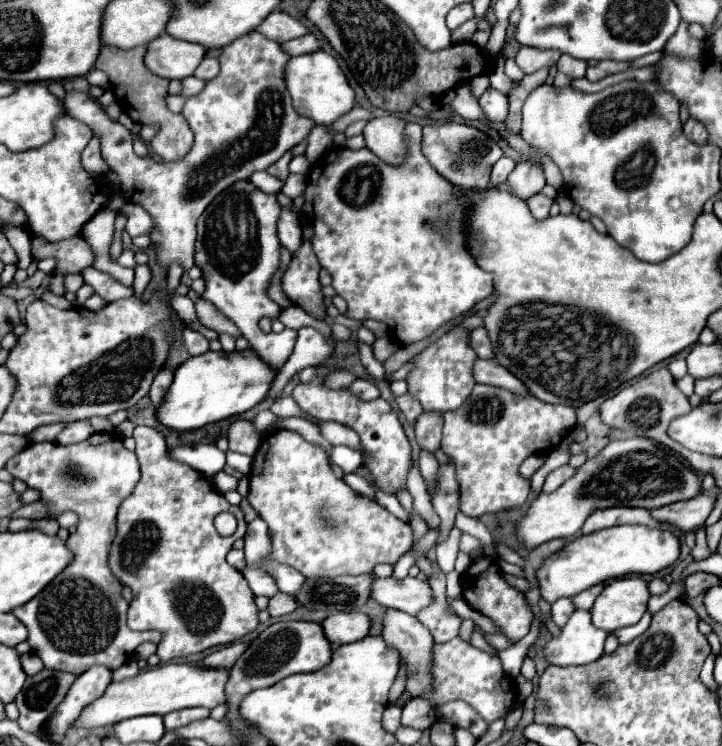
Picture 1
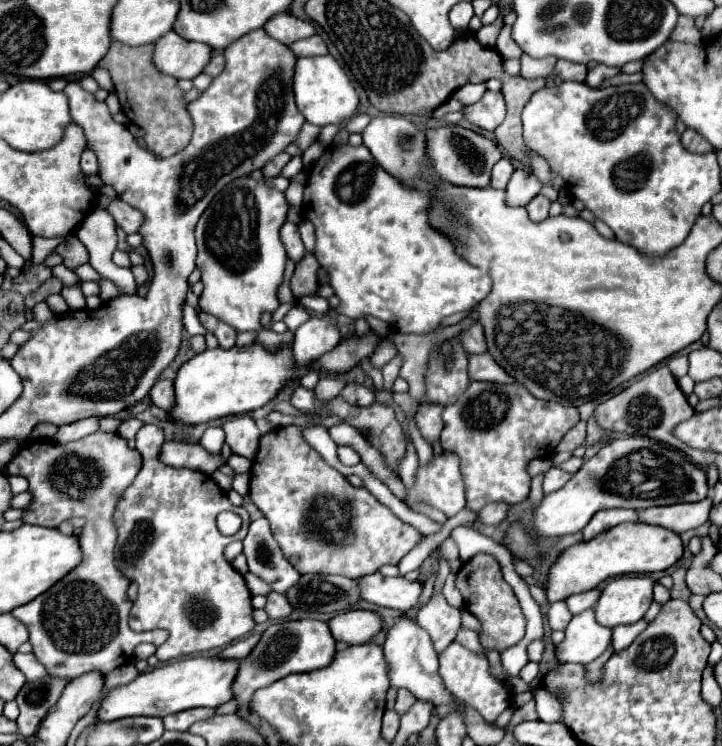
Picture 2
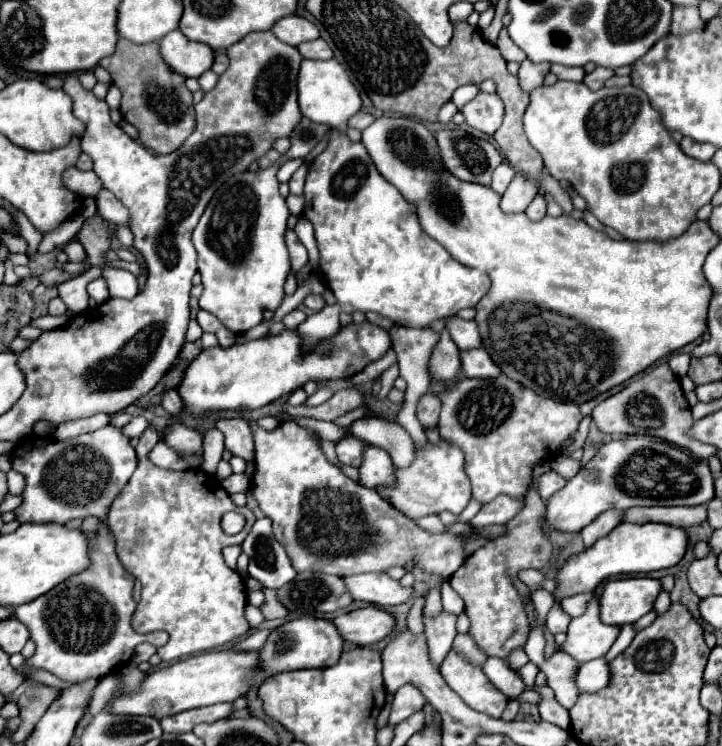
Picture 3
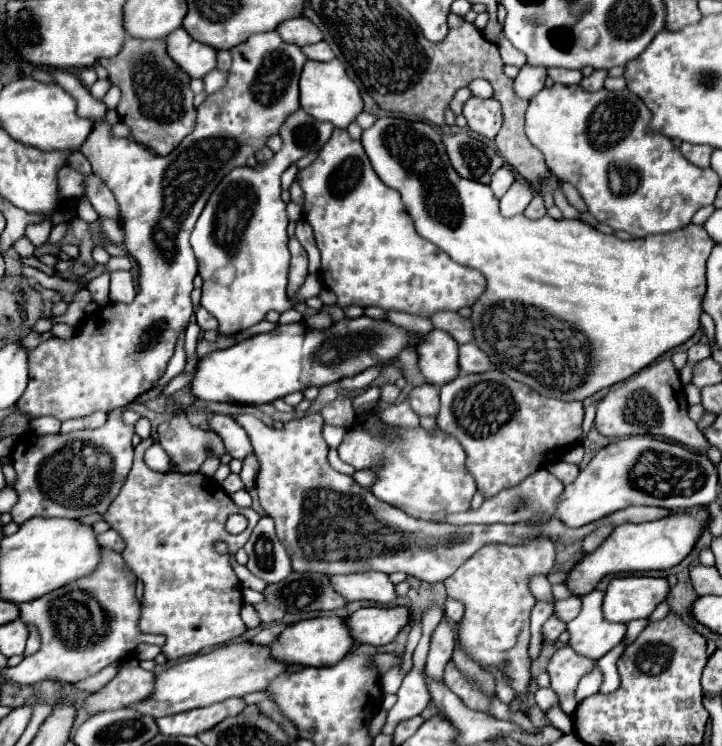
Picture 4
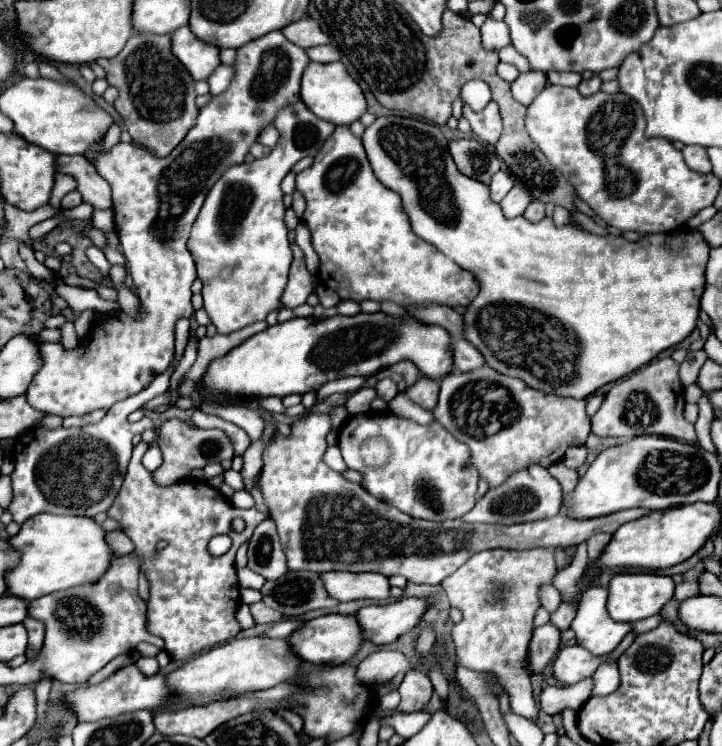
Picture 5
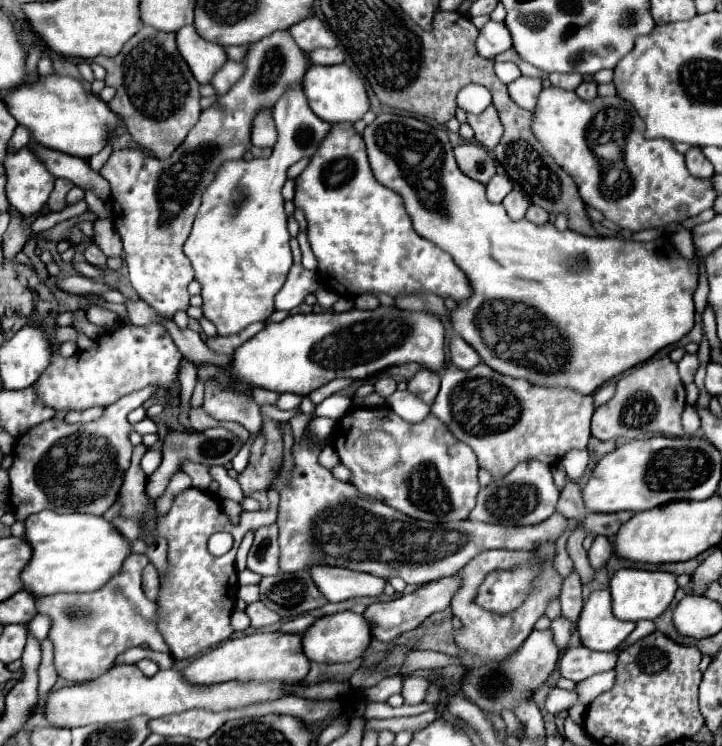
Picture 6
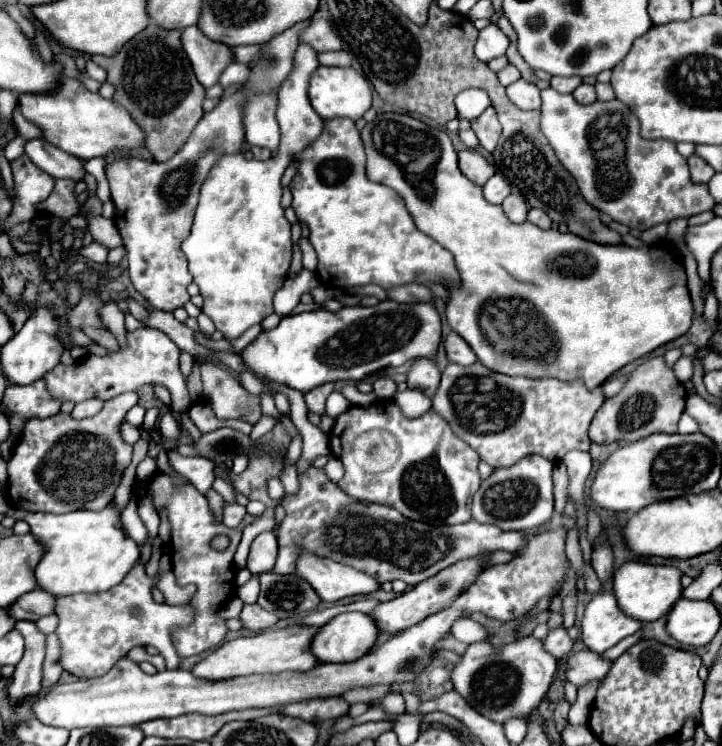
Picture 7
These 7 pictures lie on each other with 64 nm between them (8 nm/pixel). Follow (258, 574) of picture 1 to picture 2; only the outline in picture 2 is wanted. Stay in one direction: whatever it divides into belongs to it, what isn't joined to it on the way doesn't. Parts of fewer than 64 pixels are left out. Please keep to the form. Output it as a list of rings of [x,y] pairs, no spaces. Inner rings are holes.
[[[250,572],[244,576],[244,580],[246,580],[246,586],[248,586],[250,594],[262,594],[262,596],[266,596],[270,592],[270,586],[264,580],[260,580],[254,574],[250,574]]]

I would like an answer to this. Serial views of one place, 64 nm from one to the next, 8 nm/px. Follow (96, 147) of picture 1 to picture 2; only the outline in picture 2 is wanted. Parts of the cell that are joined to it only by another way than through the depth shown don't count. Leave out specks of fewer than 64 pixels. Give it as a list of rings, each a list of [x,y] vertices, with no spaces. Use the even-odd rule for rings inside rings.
[[[84,150],[81,155],[80,168],[84,174],[98,174],[98,162],[92,150]]]

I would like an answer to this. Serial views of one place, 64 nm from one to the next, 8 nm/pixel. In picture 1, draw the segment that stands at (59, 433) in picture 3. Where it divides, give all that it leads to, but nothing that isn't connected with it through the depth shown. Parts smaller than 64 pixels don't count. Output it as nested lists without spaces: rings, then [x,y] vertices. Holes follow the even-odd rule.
[[[88,420],[72,422],[72,424],[66,424],[66,428],[58,434],[56,442],[58,444],[76,444],[76,442],[86,440],[90,434],[94,434],[94,428],[92,428],[92,424]]]

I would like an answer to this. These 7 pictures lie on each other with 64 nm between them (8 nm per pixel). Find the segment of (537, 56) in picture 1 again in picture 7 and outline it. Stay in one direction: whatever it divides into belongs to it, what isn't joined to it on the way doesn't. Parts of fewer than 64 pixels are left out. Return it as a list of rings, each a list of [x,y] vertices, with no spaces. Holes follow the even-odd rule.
[[[522,78],[506,88],[506,96],[520,110],[540,110],[540,104],[542,104],[538,86],[530,84],[530,82],[522,80]]]

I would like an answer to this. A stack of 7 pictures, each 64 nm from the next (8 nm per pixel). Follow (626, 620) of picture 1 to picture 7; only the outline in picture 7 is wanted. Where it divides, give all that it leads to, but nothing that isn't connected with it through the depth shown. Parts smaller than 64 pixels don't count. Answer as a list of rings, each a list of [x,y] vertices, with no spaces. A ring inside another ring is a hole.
[[[626,562],[622,564],[616,574],[614,574],[614,596],[618,598],[618,606],[632,618],[642,620],[642,622],[652,622],[664,616],[674,602],[682,594],[682,584],[680,584],[682,572],[674,566],[654,566],[646,562]]]

